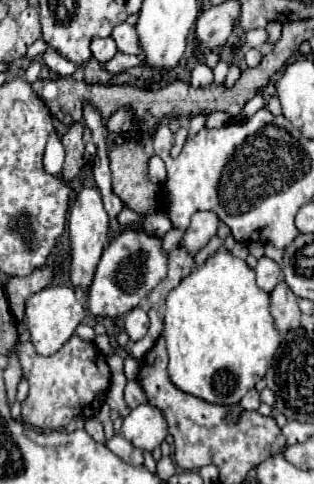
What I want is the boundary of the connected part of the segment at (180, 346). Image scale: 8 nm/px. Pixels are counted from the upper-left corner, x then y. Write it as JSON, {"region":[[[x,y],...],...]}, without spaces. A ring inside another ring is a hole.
{"region":[[[217,251],[203,267],[193,269],[181,283],[167,295],[163,337],[169,351],[169,377],[173,385],[189,395],[195,395],[215,405],[235,405],[241,397],[255,387],[269,369],[273,355],[281,343],[281,335],[273,325],[269,313],[269,295],[255,285],[255,273],[243,259],[233,257],[229,251]]]}

